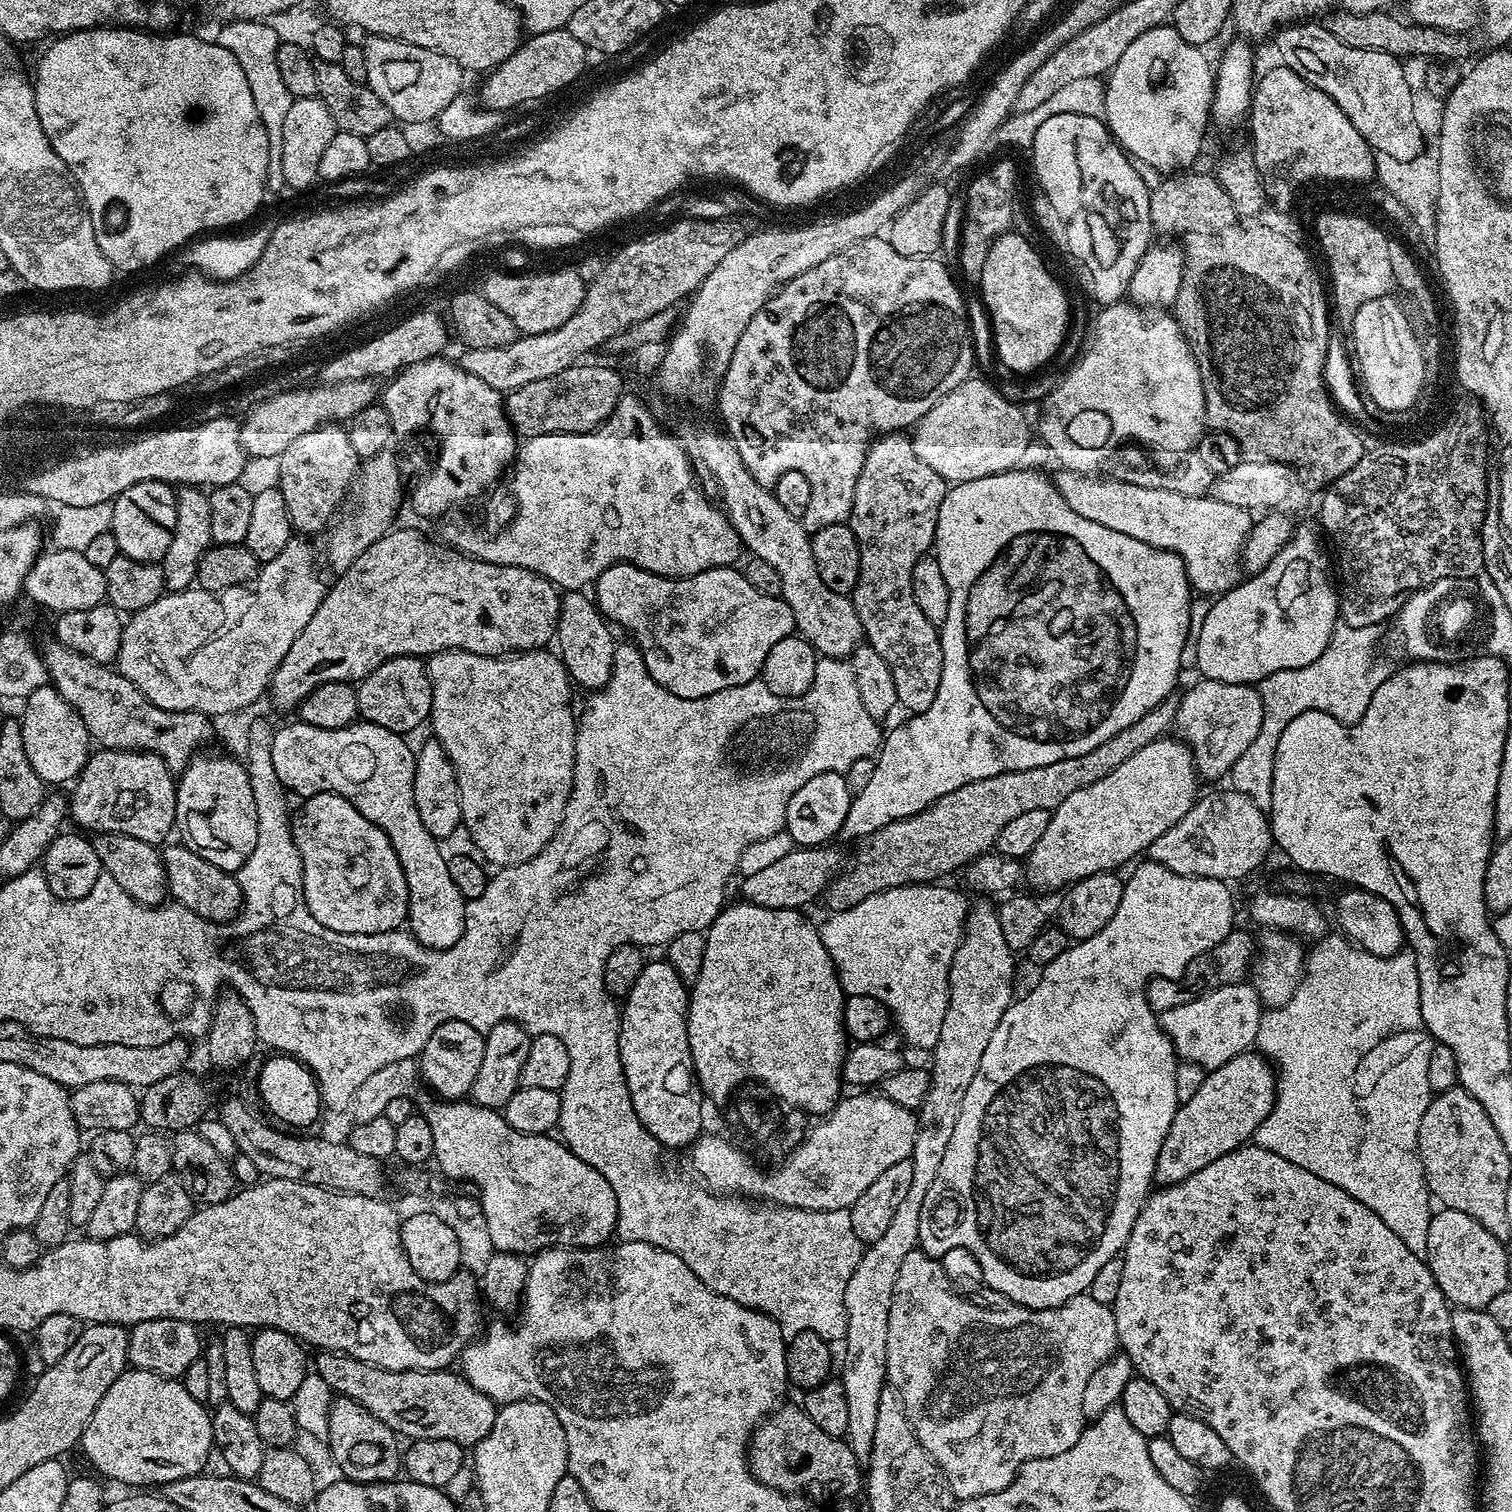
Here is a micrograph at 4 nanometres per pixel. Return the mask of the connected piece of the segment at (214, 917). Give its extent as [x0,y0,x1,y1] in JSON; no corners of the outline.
[162,842,244,924]

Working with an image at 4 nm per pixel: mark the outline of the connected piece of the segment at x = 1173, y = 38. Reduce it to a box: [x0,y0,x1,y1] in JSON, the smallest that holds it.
[1103,26,1214,174]

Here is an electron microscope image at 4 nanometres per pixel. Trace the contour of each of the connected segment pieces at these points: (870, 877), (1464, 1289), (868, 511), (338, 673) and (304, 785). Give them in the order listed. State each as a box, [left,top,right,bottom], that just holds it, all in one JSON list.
[[822,695,1180,911],[1426,1207,1510,1309],[850,431,949,714],[266,526,561,710],[272,722,464,948]]

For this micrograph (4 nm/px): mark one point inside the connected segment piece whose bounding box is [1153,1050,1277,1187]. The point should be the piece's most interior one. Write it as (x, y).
(1234, 1099)

